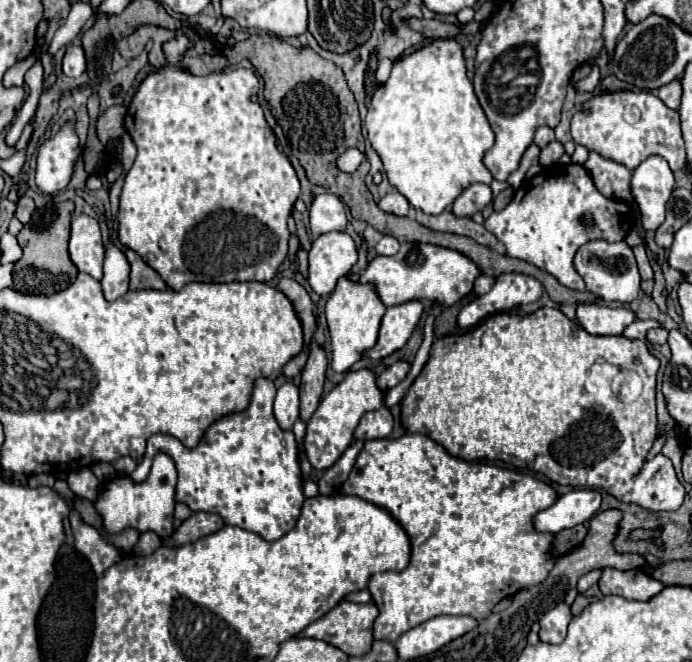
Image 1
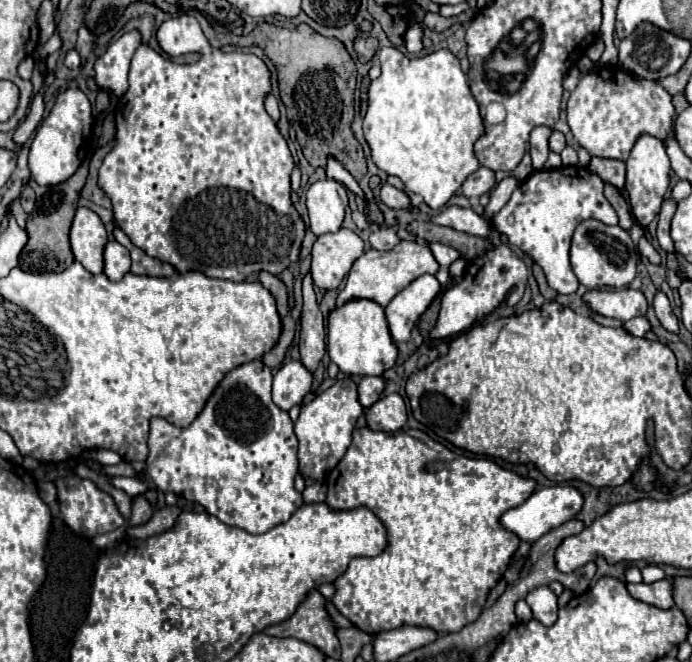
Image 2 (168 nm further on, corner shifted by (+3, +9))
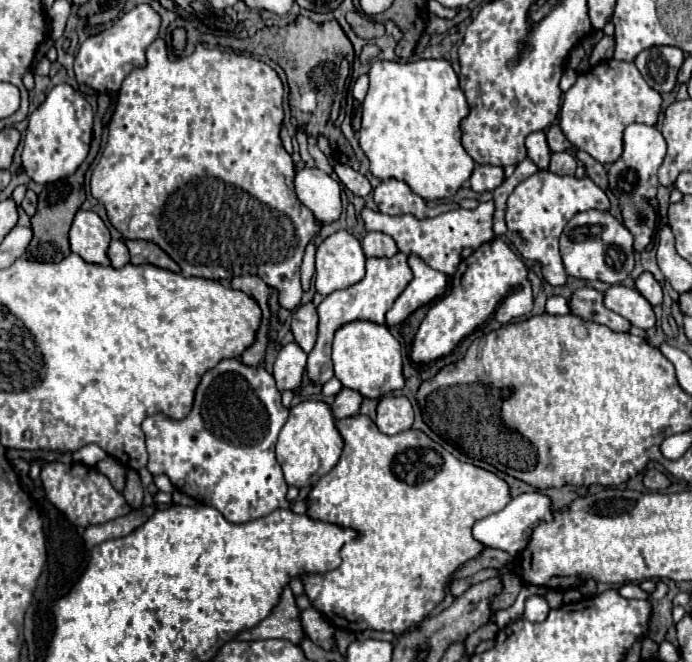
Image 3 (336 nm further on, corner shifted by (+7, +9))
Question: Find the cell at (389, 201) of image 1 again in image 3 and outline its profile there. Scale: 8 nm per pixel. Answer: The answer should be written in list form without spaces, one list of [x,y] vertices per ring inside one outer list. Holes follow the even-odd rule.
[[[396,179],[382,181],[374,189],[372,195],[374,195],[374,201],[376,201],[378,209],[382,213],[386,213],[386,215],[410,213],[410,215],[414,215],[418,219],[428,219],[428,217],[436,217],[440,213],[454,211],[454,209],[460,207],[458,203],[430,205],[422,197],[418,197],[416,193],[412,193],[412,189],[404,181],[396,181]]]

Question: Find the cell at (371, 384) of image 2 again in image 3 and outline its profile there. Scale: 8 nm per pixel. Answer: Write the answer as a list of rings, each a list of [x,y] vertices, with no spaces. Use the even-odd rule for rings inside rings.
[[[342,389],[334,403],[332,403],[332,409],[334,409],[334,417],[336,419],[344,419],[344,417],[350,417],[350,415],[356,415],[360,411],[360,403],[362,403],[362,395],[354,389]]]

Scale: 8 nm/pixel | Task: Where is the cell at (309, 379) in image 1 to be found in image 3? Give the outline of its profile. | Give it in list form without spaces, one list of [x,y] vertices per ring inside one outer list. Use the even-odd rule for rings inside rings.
[[[304,303],[296,307],[292,315],[292,333],[304,353],[310,353],[314,349],[318,335],[318,313],[314,303]]]

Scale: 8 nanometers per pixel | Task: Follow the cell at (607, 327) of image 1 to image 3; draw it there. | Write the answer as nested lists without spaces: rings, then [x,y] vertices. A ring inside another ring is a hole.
[[[612,285],[604,293],[604,305],[610,311],[626,317],[634,327],[650,329],[656,323],[652,305],[636,289],[628,289],[624,285]]]

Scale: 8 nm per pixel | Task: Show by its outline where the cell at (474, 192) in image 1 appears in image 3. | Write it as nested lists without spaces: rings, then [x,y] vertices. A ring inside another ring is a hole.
[[[478,165],[470,177],[470,189],[476,193],[494,191],[504,181],[504,171],[492,165]]]

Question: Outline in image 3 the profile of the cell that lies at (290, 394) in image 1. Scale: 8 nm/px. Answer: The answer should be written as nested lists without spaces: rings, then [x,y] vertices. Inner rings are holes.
[[[288,343],[276,357],[274,379],[278,391],[296,391],[302,385],[302,375],[306,371],[306,353],[296,345]]]

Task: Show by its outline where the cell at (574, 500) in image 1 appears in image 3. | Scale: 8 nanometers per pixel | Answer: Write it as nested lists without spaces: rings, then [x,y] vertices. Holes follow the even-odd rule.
[[[532,491],[532,493],[522,493],[518,497],[514,497],[502,511],[488,515],[480,521],[476,521],[472,533],[474,539],[478,539],[484,547],[494,547],[494,549],[502,549],[506,553],[510,553],[512,557],[520,555],[522,549],[526,549],[526,545],[530,543],[532,537],[532,529],[542,523],[542,521],[550,521],[552,519],[552,499],[540,491]]]

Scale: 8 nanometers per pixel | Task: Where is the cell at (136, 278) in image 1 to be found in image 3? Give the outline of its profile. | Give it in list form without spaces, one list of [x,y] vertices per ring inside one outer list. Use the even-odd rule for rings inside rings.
[[[126,241],[126,247],[130,251],[130,263],[132,265],[156,265],[174,273],[180,273],[180,267],[154,243],[150,241]]]

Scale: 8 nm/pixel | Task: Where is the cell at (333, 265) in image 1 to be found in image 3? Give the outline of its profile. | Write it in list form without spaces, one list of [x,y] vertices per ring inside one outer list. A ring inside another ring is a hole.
[[[336,231],[318,245],[314,285],[320,295],[346,289],[358,283],[364,273],[362,245],[348,231]]]

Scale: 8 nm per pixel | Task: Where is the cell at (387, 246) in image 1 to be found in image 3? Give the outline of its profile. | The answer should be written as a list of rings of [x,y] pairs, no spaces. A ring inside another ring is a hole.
[[[374,231],[366,233],[366,237],[362,239],[362,249],[366,257],[392,257],[398,251],[392,237]]]

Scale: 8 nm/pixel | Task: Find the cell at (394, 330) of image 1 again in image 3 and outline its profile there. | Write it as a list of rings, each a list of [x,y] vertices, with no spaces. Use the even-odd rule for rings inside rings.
[[[410,255],[408,263],[414,273],[414,279],[408,283],[408,287],[400,293],[400,297],[388,309],[388,313],[386,313],[388,327],[400,325],[418,307],[430,303],[436,297],[442,297],[448,289],[448,277],[444,273],[428,267],[420,257]]]

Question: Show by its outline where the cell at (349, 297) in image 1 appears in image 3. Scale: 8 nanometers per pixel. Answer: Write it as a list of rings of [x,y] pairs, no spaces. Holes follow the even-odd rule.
[[[350,321],[334,335],[334,375],[344,387],[358,391],[364,397],[378,399],[382,393],[404,387],[402,375],[402,347],[388,327],[374,321]]]

